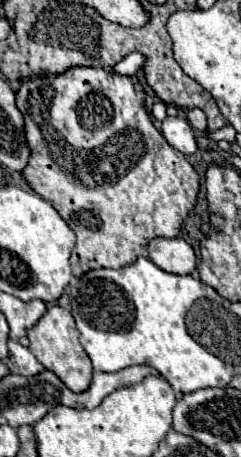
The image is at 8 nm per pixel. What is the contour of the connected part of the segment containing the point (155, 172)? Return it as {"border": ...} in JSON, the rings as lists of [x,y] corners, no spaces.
{"border":[[[69,68],[67,72],[59,76],[43,76],[39,80],[25,80],[17,92],[17,108],[23,112],[25,118],[25,136],[27,144],[31,148],[31,160],[27,168],[23,170],[25,180],[31,184],[31,188],[45,198],[47,202],[53,204],[53,208],[65,218],[65,222],[71,226],[75,232],[75,248],[71,256],[71,268],[75,276],[83,276],[85,272],[93,268],[123,268],[133,264],[139,256],[147,256],[147,244],[151,238],[175,238],[181,232],[181,226],[189,212],[195,208],[197,202],[197,192],[199,192],[199,174],[193,170],[193,166],[185,160],[181,152],[171,148],[163,134],[153,126],[153,120],[149,112],[145,110],[145,92],[139,84],[137,76],[121,76],[115,74],[113,70],[103,70],[103,68]]]}

